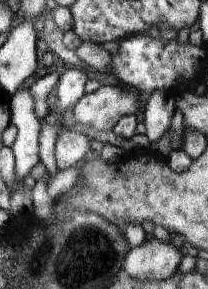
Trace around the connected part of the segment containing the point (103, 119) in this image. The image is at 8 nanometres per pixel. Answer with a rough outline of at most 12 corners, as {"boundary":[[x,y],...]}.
{"boundary":[[100,86],[73,108],[79,124],[112,130],[139,110],[137,91]]}

